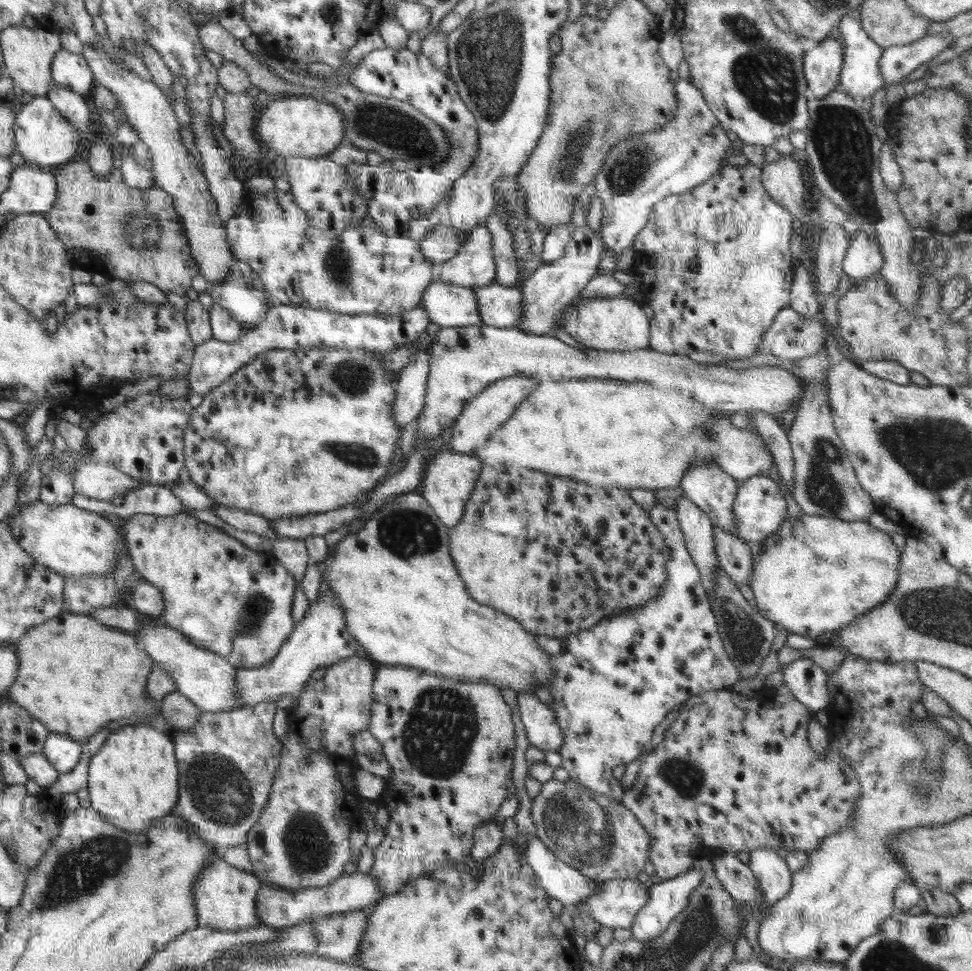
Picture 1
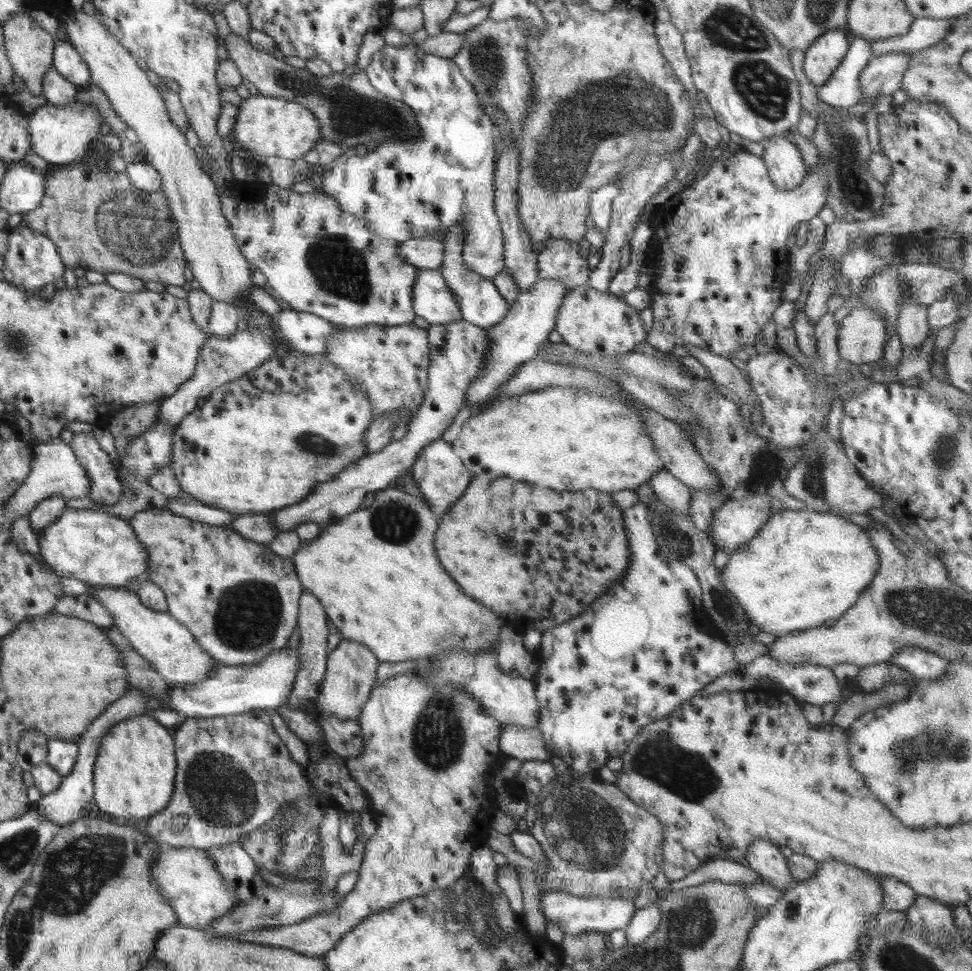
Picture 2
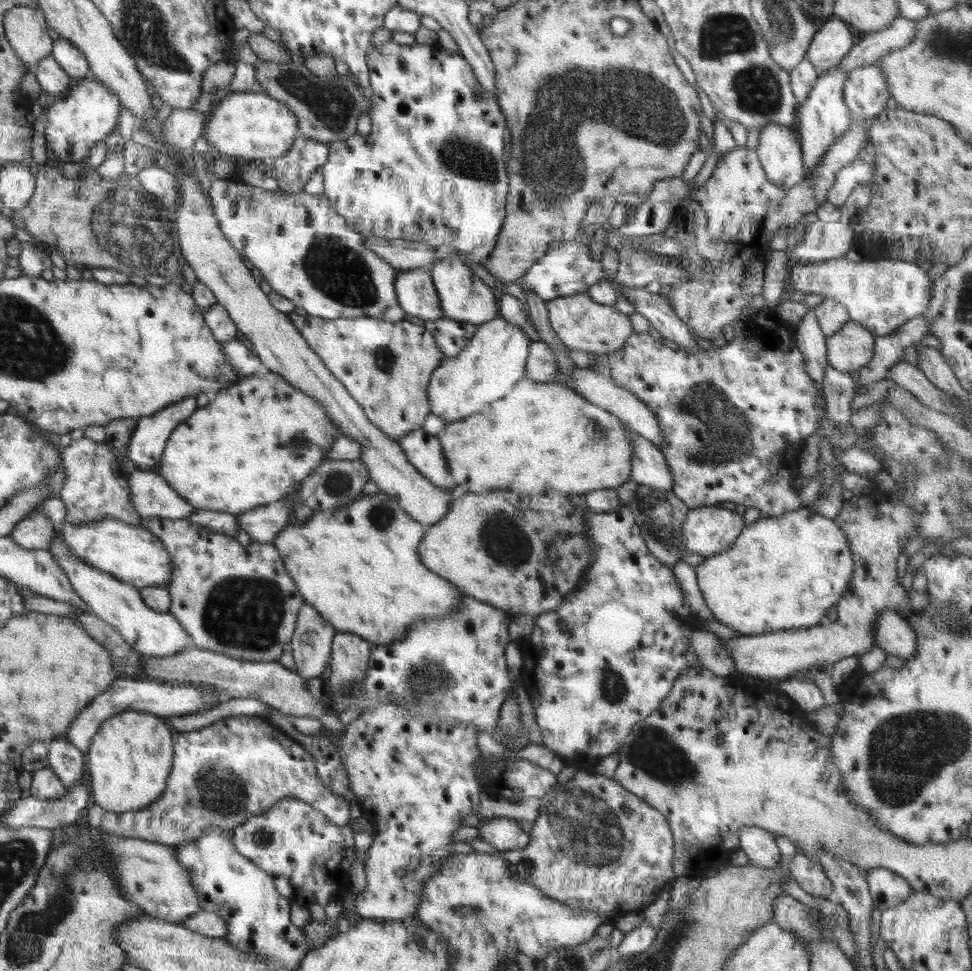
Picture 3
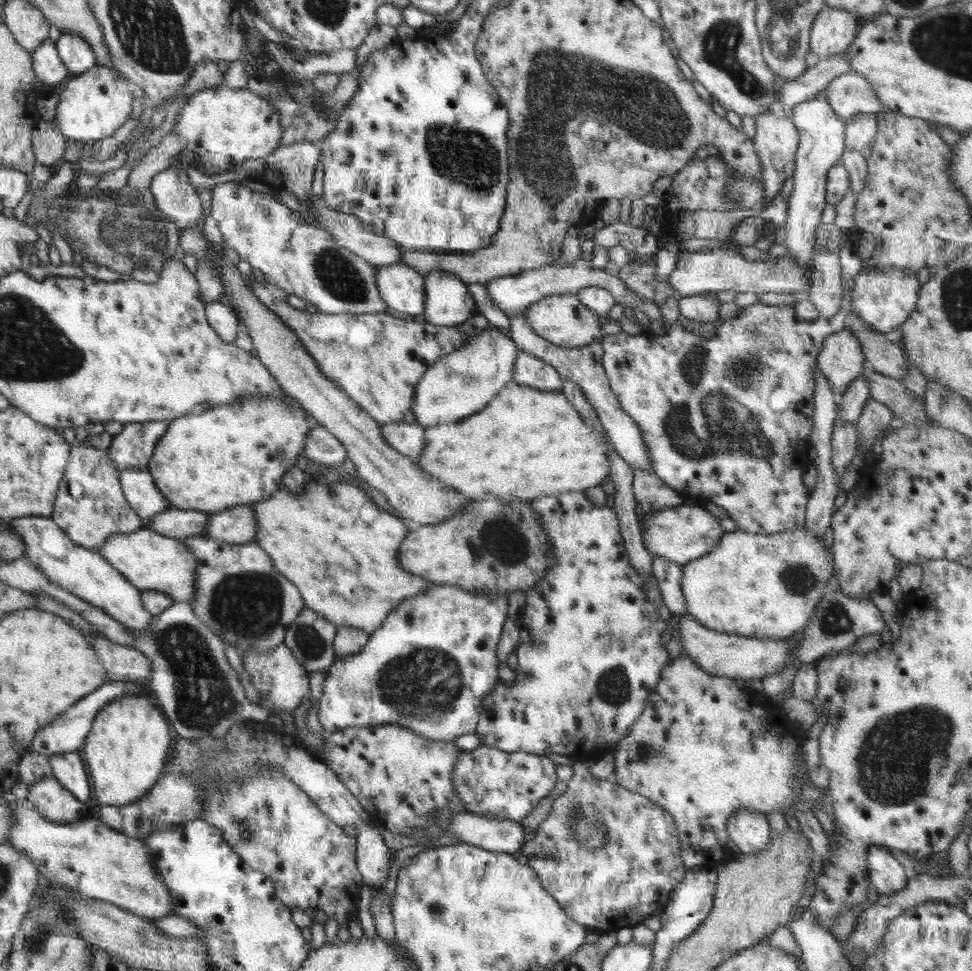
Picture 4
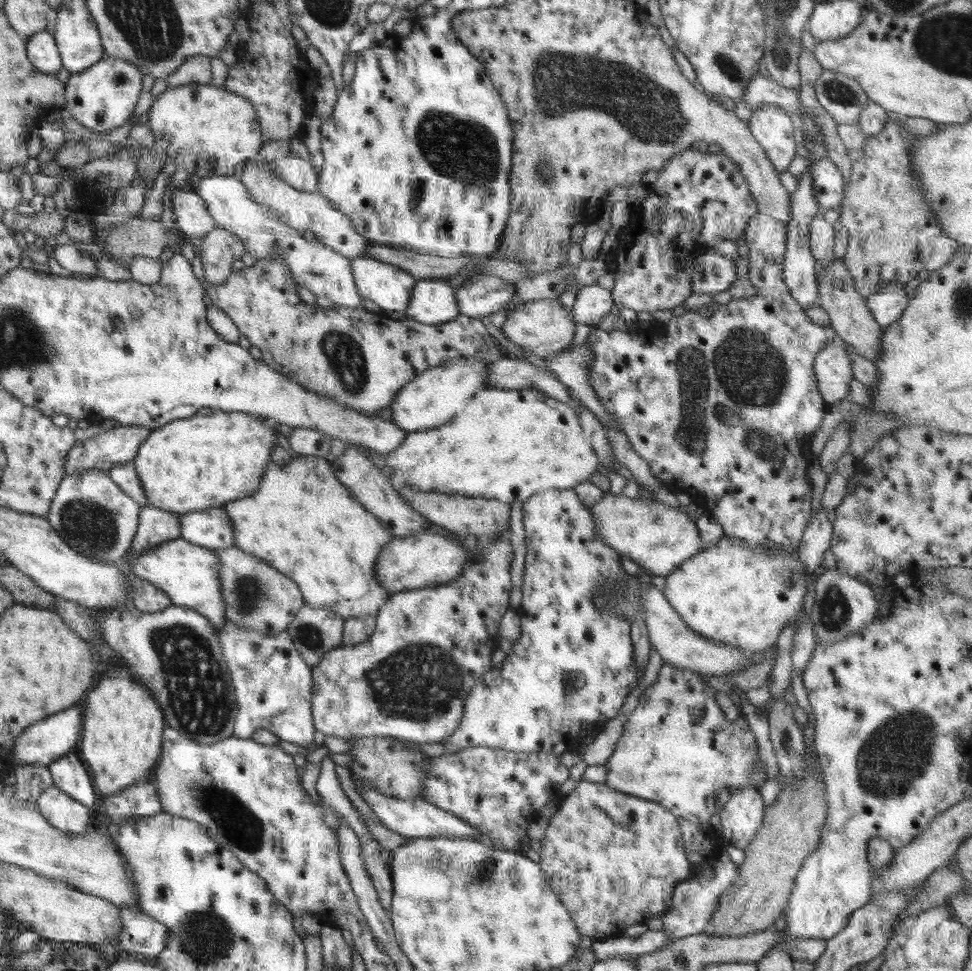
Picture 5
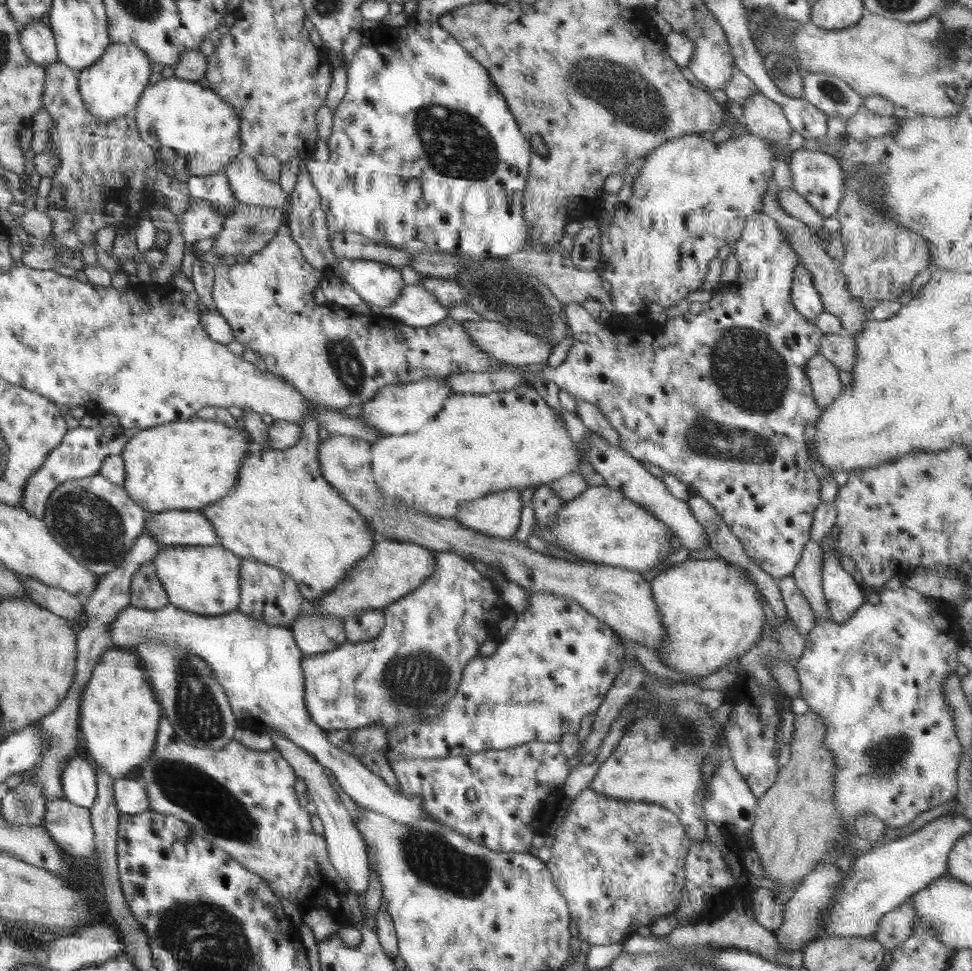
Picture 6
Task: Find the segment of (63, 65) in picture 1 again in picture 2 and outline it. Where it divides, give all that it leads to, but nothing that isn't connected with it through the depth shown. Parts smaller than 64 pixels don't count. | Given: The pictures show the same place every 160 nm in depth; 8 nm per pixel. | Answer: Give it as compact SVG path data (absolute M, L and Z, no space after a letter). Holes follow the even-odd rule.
M58 41L54 53L54 69L72 84L86 84L90 80L91 70L81 53L70 42Z

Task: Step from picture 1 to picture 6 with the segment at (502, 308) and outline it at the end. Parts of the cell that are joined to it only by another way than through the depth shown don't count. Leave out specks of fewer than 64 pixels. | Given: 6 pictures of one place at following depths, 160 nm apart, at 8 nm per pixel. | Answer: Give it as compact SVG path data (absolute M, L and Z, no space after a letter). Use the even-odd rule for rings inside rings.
M420 284L405 286L398 300L394 300L390 306L381 307L365 303L371 308L372 313L413 327L437 325L449 316L448 307L438 303L436 297Z

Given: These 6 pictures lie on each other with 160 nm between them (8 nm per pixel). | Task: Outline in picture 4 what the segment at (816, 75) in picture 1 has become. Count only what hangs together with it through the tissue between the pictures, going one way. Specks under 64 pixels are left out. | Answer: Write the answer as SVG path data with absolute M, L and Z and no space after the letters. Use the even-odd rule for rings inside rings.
M826 6L814 20L809 34L809 49L820 58L842 54L854 40L860 25L853 14Z

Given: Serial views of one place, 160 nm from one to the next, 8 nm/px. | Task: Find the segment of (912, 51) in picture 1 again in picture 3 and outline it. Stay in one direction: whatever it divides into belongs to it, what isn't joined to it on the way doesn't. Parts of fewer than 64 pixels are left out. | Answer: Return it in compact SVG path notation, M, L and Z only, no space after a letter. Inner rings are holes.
M877 63L848 73L843 99L853 121L871 120L886 108L890 97L889 86Z

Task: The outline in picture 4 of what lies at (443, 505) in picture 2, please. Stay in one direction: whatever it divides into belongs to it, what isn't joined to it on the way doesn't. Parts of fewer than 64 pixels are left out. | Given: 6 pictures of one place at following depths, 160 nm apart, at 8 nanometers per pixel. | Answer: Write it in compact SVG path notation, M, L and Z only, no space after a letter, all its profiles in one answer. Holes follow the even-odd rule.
M381 423L381 433L388 446L410 457L414 462L417 462L421 452L426 448L426 430L418 423Z

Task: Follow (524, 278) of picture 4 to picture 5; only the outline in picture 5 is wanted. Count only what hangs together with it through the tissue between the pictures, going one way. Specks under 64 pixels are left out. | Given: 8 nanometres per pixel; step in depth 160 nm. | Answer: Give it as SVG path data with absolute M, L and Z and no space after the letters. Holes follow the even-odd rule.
M478 275L456 289L455 305L460 315L481 319L506 308L516 290L516 283L506 283L497 276Z

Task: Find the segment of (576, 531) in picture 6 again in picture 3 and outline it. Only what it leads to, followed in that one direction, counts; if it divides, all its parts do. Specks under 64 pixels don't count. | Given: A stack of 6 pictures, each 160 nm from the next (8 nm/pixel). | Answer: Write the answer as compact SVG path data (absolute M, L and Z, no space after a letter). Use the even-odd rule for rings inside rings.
M732 505L705 506L697 509L688 509L681 526L683 545L689 554L710 555L728 550L733 540L744 528L743 516L734 511Z

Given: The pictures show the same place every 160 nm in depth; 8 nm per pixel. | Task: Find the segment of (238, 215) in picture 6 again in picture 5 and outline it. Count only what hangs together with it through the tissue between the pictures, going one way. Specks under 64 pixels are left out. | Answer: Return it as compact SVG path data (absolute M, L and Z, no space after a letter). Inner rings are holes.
M216 228L212 230L206 237L202 238L200 250L200 260L204 278L208 287L220 286L228 281L232 274L231 264L240 258L246 259L246 248L240 238L236 234L230 234L229 231Z

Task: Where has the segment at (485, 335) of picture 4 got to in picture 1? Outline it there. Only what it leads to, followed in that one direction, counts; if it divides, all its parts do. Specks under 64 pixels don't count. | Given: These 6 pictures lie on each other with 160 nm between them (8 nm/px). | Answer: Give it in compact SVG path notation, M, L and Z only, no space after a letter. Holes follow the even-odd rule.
M588 226L573 228L566 254L550 265L541 265L527 280L521 280L523 317L516 327L526 334L551 334L563 308L574 301L592 277L601 273L598 267L605 251L600 230L597 235Z

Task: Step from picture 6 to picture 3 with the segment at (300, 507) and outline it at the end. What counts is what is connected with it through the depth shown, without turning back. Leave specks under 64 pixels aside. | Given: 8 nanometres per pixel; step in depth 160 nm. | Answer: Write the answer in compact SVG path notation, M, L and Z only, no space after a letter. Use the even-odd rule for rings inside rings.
M380 492L378 494L365 494L356 500L356 502L340 508L328 509L327 511L314 511L309 521L305 523L294 519L290 520L290 523L278 532L277 537L271 543L282 554L288 573L294 578L300 593L305 597L305 604L313 606L340 633L357 634L359 637L370 641L373 646L389 645L394 641L403 639L409 626L416 621L432 621L444 615L455 613L459 605L459 598L463 594L451 582L428 570L421 563L417 548L424 536L425 528L426 525L420 524L413 518L410 518L410 515L406 514L406 511L398 505L398 502L394 498L391 498L384 492Z

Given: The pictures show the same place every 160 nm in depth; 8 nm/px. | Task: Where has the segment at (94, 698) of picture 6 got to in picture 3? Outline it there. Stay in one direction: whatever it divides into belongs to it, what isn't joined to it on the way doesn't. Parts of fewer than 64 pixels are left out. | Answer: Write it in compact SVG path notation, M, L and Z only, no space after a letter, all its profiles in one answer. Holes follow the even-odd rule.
M130 710L106 721L87 752L95 804L110 812L129 813L158 801L168 786L172 746L170 728L156 714Z

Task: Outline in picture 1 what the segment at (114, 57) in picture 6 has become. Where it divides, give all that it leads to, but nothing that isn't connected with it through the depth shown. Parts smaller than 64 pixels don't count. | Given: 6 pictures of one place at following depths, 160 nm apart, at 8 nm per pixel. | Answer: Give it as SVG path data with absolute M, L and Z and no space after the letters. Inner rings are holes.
M46 96L34 97L32 101L18 108L14 123L16 151L22 154L26 164L38 165L40 168L52 169L52 164L67 162L76 154L80 133L58 109L54 110L52 102Z

